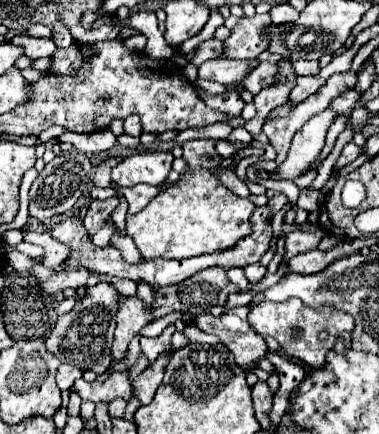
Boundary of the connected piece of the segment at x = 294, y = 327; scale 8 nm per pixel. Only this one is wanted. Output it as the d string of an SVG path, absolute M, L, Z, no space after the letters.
M289 298L287 302L269 302L269 300L259 302L249 312L249 324L255 328L255 332L275 338L287 356L305 362L309 368L325 364L325 354L333 348L337 338L343 338L345 340L343 344L347 348L351 346L351 330L353 330L351 314L343 310L333 310L329 306L309 308L301 304L299 298Z

